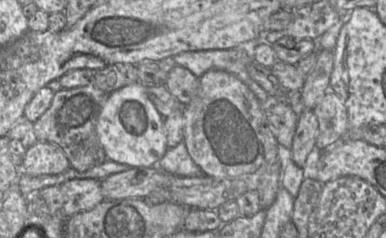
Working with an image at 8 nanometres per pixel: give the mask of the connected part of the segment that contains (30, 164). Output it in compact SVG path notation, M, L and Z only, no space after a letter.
M38 141L27 148L21 161L21 175L56 175L70 168L62 148L56 144Z

